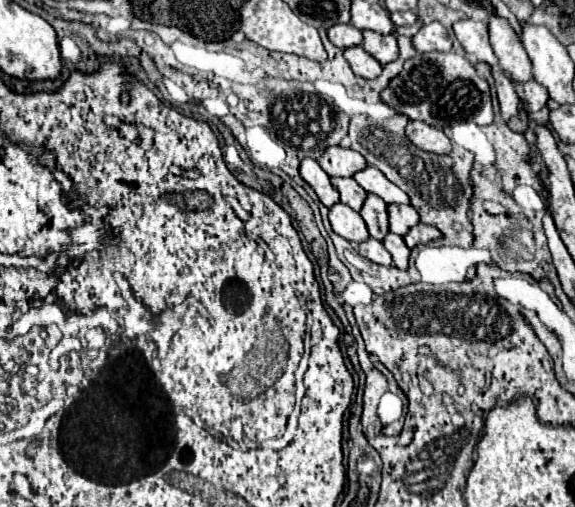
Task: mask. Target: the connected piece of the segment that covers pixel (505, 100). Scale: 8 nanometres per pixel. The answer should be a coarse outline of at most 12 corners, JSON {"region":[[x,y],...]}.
{"region":[[492,68],[502,118],[518,114],[520,98],[512,80]]}

